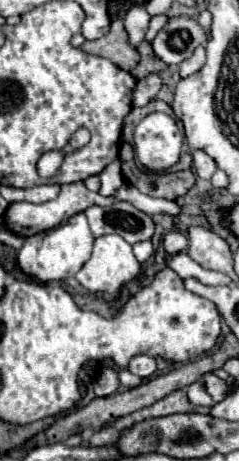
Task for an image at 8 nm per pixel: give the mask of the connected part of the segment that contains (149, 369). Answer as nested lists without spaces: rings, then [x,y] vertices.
[[[138,354],[130,360],[128,364],[128,370],[140,378],[150,378],[154,372],[156,372],[156,362],[154,358],[150,356],[144,356],[144,354]]]

